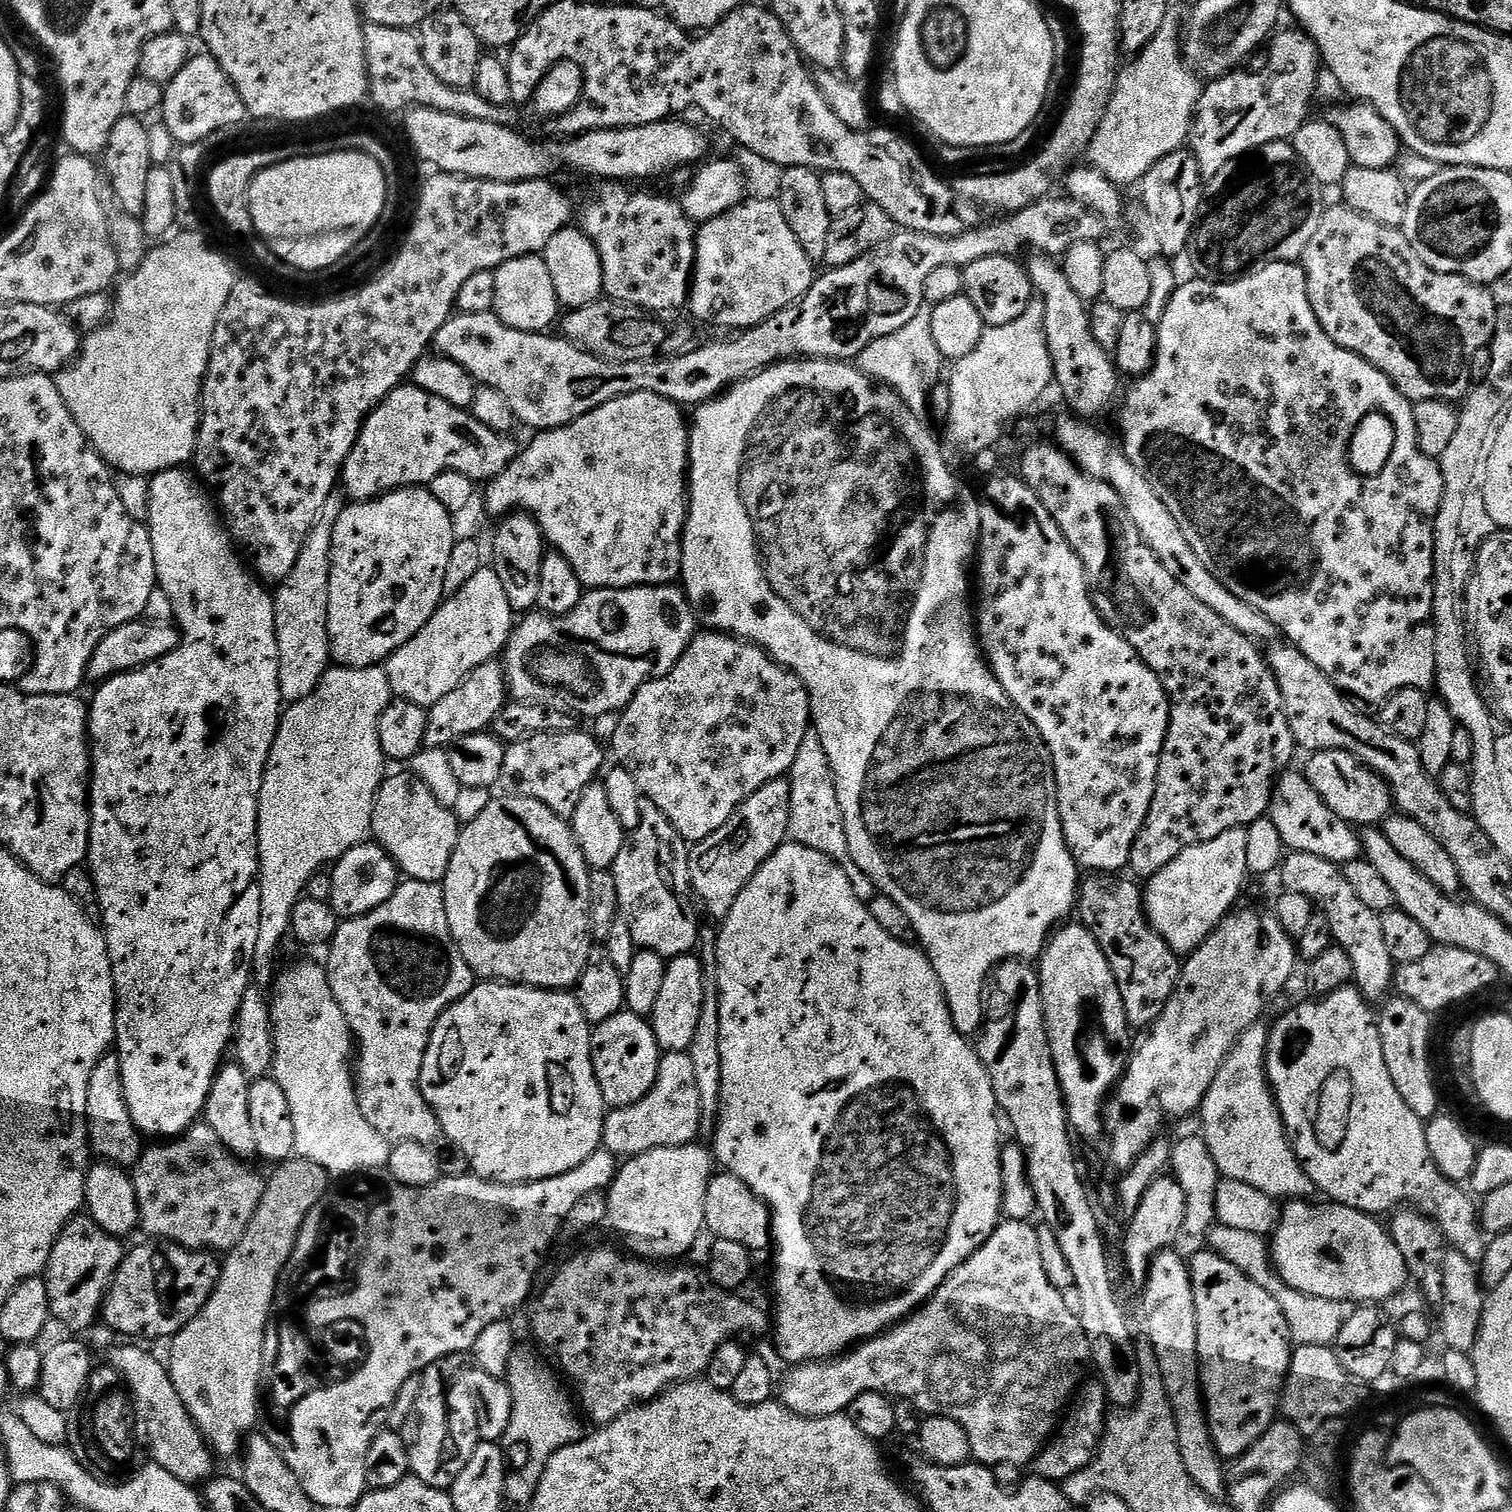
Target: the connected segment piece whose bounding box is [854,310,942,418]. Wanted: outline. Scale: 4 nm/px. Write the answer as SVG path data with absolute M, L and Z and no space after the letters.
M927 311L916 313L914 319L906 326L896 328L894 334L886 334L886 338L878 338L866 346L854 363L861 372L879 384L892 388L910 406L910 410L918 417L927 417L928 403L932 400L932 387L940 376L942 357L934 342L932 333L932 318Z

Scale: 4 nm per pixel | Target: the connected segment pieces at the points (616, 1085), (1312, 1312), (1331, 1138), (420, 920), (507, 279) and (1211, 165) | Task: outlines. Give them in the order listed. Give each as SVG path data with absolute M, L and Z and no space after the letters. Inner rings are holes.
M621 1010L616 1016L595 1025L592 1037L592 1061L598 1086L609 1109L628 1108L642 1098L656 1084L662 1049L656 1040L651 1023L643 1016Z
M1217 1223L1208 1229L1206 1233L1207 1247L1216 1252L1230 1266L1238 1266L1250 1282L1258 1282L1262 1290L1266 1290L1275 1296L1278 1306L1282 1306L1282 1314L1286 1314L1286 1326L1290 1326L1293 1345L1305 1348L1314 1346L1315 1348L1326 1348L1335 1345L1339 1332L1343 1324L1353 1312L1353 1305L1343 1300L1331 1300L1330 1298L1318 1298L1310 1294L1302 1294L1294 1290L1281 1278L1280 1273L1276 1270L1276 1265L1272 1260L1270 1244L1267 1239L1258 1234L1249 1234L1247 1230L1234 1230L1230 1226L1222 1226Z
M1355 986L1340 988L1338 992L1323 998L1313 999L1313 1001L1313 1004L1298 1005L1293 1012L1286 1013L1273 1028L1270 1028L1267 1049L1268 1080L1271 1083L1276 1103L1280 1107L1284 1122L1287 1125L1287 1133L1291 1139L1292 1148L1296 1152L1296 1156L1300 1160L1305 1173L1315 1182L1317 1189L1321 1193L1325 1192L1328 1195L1325 1197L1329 1201L1345 1204L1348 1208L1353 1208L1359 1212L1367 1212L1369 1216L1377 1218L1383 1217L1383 1212L1392 1214L1397 1210L1403 1209L1405 1206L1411 1206L1413 1209L1419 1210L1429 1219L1435 1221L1437 1227L1447 1237L1447 1243L1453 1249L1483 1249L1486 1244L1486 1233L1480 1226L1477 1201L1467 1191L1464 1193L1462 1190L1464 1188L1459 1183L1449 1181L1440 1172L1439 1168L1437 1168L1435 1162L1432 1160L1430 1146L1427 1145L1425 1121L1419 1120L1414 1114L1414 1110L1410 1110L1410 1106L1406 1106L1406 1102L1402 1102L1402 1094L1398 1094L1398 1086L1394 1086L1394 1078L1390 1078L1390 1070L1386 1066L1386 1058L1382 1050L1378 1016L1374 1011L1373 1005L1365 1000L1359 988ZM1288 1036L1296 1036L1296 1041L1293 1042L1292 1049L1284 1056L1284 1047L1288 1044Z
M405 879L397 887L396 893L385 904L378 906L373 912L368 912L364 916L354 916L345 919L341 923L340 929L336 932L336 937L332 939L330 951L332 953L328 956L328 964L326 963L328 981L338 1006L342 1006L344 1017L348 1019L348 1026L352 1030L352 1035L358 1041L358 1095L360 1098L360 1109L366 1118L366 1122L370 1122L370 1126L374 1126L374 1130L378 1130L378 1134L382 1134L389 1142L398 1144L402 1142L422 1142L422 1146L439 1149L441 1147L440 1143L443 1145L446 1137L442 1126L438 1122L438 1118L434 1114L434 1110L428 1105L426 1098L422 1094L420 1089L420 1072L424 1069L424 1059L428 1053L428 1043L432 1040L432 1031L436 1029L436 1024L440 1020L441 1014L451 1004L456 1004L463 1000L465 994L474 986L472 967L466 962L466 958L462 958L462 954L452 937L450 922L446 914L443 887L431 880Z
M543 255L519 256L508 260L495 269L496 283L495 313L500 320L514 330L523 332L547 333L548 328L557 320L562 312L558 294L554 290L554 278L550 278L550 270L546 270Z
M1277 31L1271 37L1272 49L1268 52L1268 65L1261 72L1229 72L1227 76L1211 81L1201 91L1200 103L1196 106L1196 115L1190 125L1190 152L1196 158L1200 173L1206 178L1218 175L1227 164L1234 163L1239 156L1244 156L1255 148L1264 148L1275 140L1291 141L1292 136L1298 134L1298 130L1302 130L1302 126L1313 115L1312 99L1316 96L1320 68L1322 72L1320 47L1309 38L1307 32L1295 31Z

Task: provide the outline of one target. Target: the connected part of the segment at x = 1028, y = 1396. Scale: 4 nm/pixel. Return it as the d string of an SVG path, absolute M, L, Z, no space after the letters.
M1008 1220L1001 1223L995 1234L964 1265L962 1276L965 1276L968 1281L961 1288L954 1289L949 1300L933 1299L915 1318L903 1321L885 1334L863 1341L859 1346L853 1347L847 1354L841 1355L831 1362L813 1362L793 1367L791 1369L792 1377L785 1384L783 1381L782 1384L782 1396L784 1392L782 1403L784 1407L799 1416L809 1416L810 1419L817 1420L818 1418L839 1416L847 1413L859 1396L867 1392L880 1392L884 1396L895 1398L897 1401L913 1400L924 1411L923 1415L925 1417L945 1416L951 1420L958 1421L968 1431L968 1441L972 1447L972 1456L985 1465L997 1466L996 1464L1006 1460L1013 1460L1016 1464L1024 1463L1028 1456L1020 1451L1032 1440L1032 1423L1035 1420L1045 1420L1048 1424L1055 1422L1056 1400L1064 1400L1071 1394L1072 1387L1076 1384L1076 1379L1084 1372L1084 1363L1086 1365L1089 1363L1092 1347L1082 1330L1080 1317L1074 1311L1073 1305L1071 1308L1064 1301L1067 1300L1065 1293L1056 1289L1050 1282L1050 1278L1046 1278L1046 1266L1042 1264L1042 1246L1038 1244L1038 1234L1031 1223L1022 1220Z

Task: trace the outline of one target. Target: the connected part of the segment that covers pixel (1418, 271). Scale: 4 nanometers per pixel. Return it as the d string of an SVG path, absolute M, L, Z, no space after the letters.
M1329 207L1325 211L1322 222L1318 226L1314 238L1310 238L1302 257L1302 267L1306 274L1306 290L1310 298L1310 306L1318 318L1322 330L1326 330L1326 334L1338 346L1358 354L1366 362L1370 362L1375 368L1382 370L1382 374L1386 374L1386 378L1390 378L1394 382L1396 389L1407 400L1413 402L1418 400L1463 401L1474 384L1474 379L1472 380L1472 359L1483 348L1485 351L1491 345L1492 337L1496 334L1498 314L1496 313L1496 303L1492 297L1491 287L1475 284L1473 280L1467 280L1464 276L1455 276L1454 274L1434 270L1420 257L1418 250L1414 250L1412 241L1406 238L1406 234L1400 228L1391 228L1385 224L1374 222L1350 207L1339 207Z

